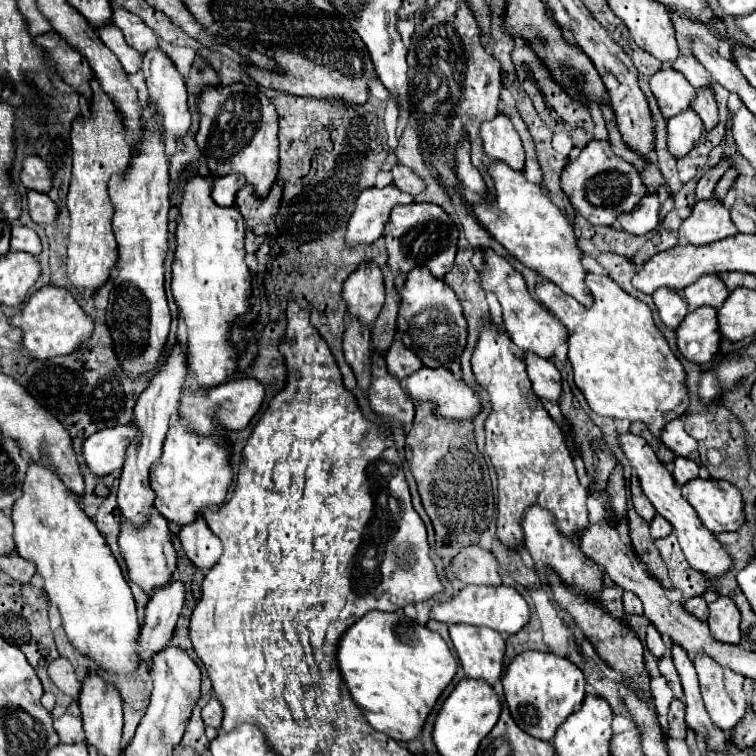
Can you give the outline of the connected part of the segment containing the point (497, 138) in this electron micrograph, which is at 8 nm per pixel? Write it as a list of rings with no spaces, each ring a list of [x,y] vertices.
[[[496,115],[492,121],[486,121],[480,127],[484,139],[484,151],[490,161],[502,161],[516,171],[524,171],[524,147],[520,135],[506,115]]]

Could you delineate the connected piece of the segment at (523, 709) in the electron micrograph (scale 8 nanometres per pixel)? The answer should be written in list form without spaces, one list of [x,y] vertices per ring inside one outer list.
[[[526,651],[518,655],[506,669],[502,685],[508,709],[516,725],[542,741],[550,741],[554,737],[556,729],[566,721],[570,713],[582,705],[586,695],[586,681],[582,671],[570,659],[548,651]]]

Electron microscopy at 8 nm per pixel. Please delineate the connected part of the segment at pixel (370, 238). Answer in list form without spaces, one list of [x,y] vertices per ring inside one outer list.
[[[386,185],[382,189],[370,187],[364,189],[356,201],[356,209],[348,221],[346,243],[354,245],[370,245],[378,237],[382,237],[384,225],[388,223],[390,211],[394,205],[412,203],[414,197],[396,189],[396,185]]]

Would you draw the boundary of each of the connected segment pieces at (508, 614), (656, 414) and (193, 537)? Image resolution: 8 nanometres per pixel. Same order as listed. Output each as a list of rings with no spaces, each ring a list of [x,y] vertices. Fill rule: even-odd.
[[[466,585],[458,595],[454,595],[446,603],[438,603],[432,609],[432,619],[444,621],[448,625],[452,623],[466,623],[466,625],[486,625],[490,629],[500,631],[504,637],[518,633],[530,619],[530,607],[524,601],[524,597],[512,587],[512,585],[496,585],[496,587],[484,587],[484,585]]]
[[[586,275],[594,293],[594,305],[584,307],[554,283],[538,283],[538,299],[568,329],[568,359],[574,369],[574,383],[586,397],[590,409],[612,419],[642,421],[660,439],[664,427],[682,417],[690,395],[686,371],[672,353],[666,337],[658,331],[652,311],[642,301],[622,291],[610,277]]]
[[[198,517],[196,523],[184,525],[180,531],[180,541],[186,557],[200,569],[208,571],[214,567],[216,559],[222,555],[220,539],[208,529],[204,517]]]

